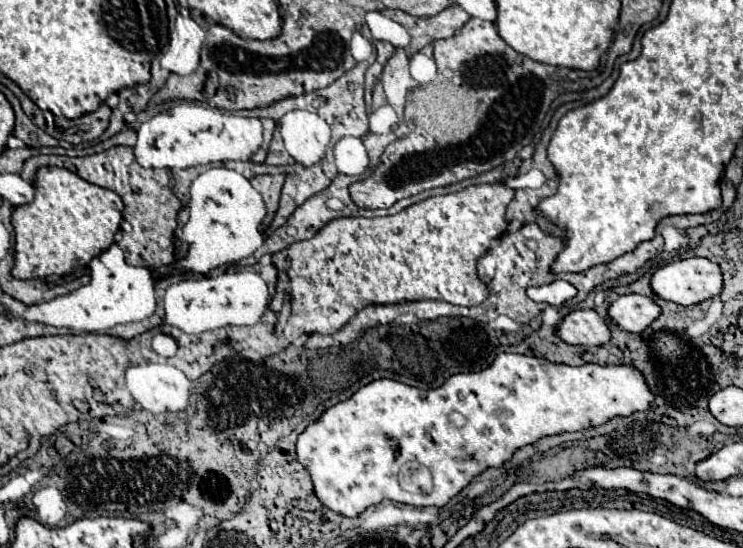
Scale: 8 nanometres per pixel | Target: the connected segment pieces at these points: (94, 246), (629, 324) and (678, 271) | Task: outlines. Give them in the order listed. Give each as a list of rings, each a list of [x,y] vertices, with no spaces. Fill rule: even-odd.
[[[41,167],[35,175],[35,197],[31,203],[15,207],[11,223],[15,229],[15,267],[13,277],[35,279],[47,275],[65,275],[73,267],[87,265],[97,253],[105,251],[113,243],[113,235],[119,229],[123,213],[123,201],[115,191],[97,187],[61,167]]]
[[[623,295],[609,305],[609,317],[629,333],[643,333],[659,313],[661,309],[643,295]]]
[[[691,257],[691,259],[681,259],[673,261],[661,269],[657,269],[651,277],[651,289],[655,295],[659,295],[665,301],[673,301],[677,305],[695,305],[705,299],[717,297],[721,293],[721,271],[717,263],[711,259],[701,259],[701,257]]]

